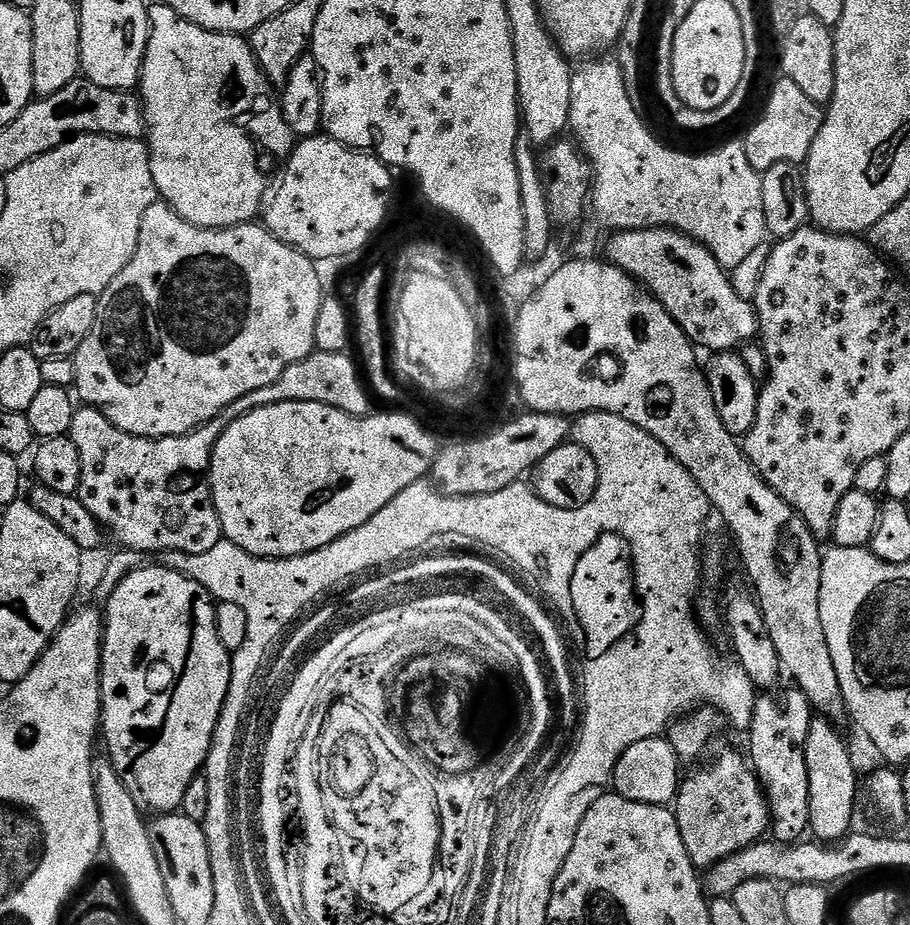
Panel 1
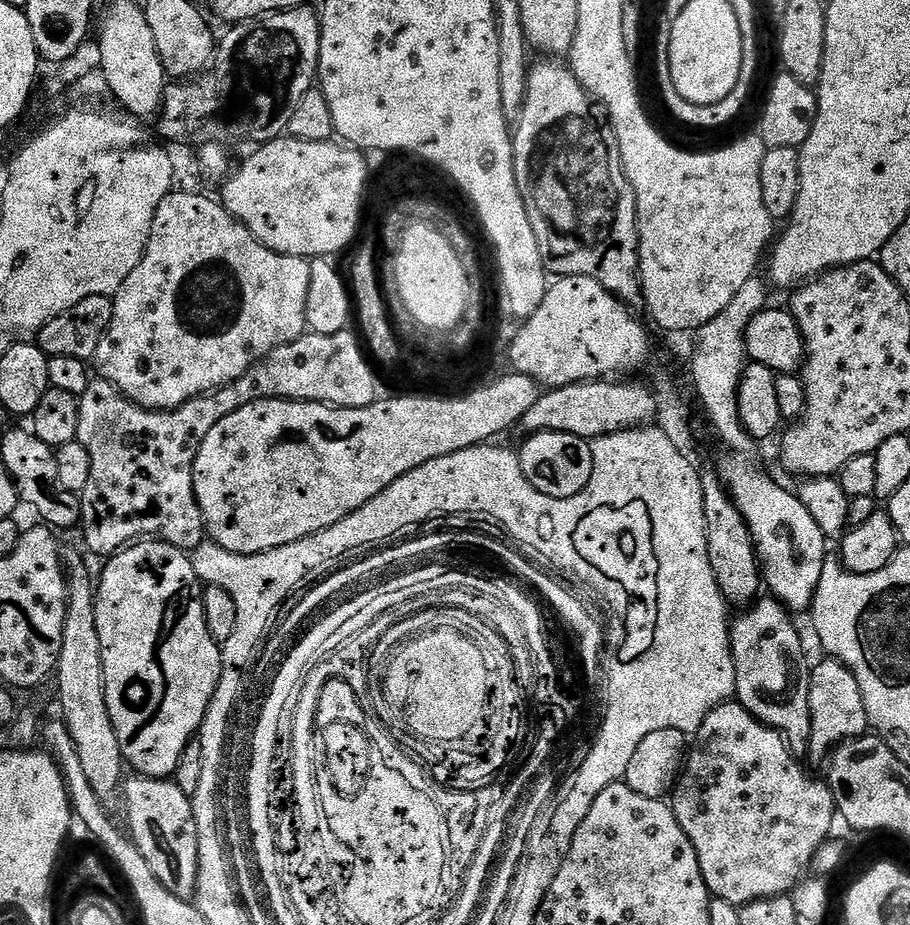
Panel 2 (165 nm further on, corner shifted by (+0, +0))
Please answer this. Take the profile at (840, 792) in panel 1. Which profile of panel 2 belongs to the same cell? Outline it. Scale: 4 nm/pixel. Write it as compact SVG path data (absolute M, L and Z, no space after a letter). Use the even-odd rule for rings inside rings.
M824 658L820 665L812 668L810 714L812 715L810 752L813 757L815 755L827 757L848 740L854 740L869 731L868 715L858 686L858 678L854 678L852 671L841 660Z

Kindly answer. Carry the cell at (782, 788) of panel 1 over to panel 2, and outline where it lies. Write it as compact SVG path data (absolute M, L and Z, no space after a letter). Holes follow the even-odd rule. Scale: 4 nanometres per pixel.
M760 598L751 606L745 607L740 617L733 619L730 624L732 638L732 657L736 671L735 699L754 718L758 718L766 726L784 738L788 749L797 758L807 757L810 752L810 738L812 737L812 715L810 714L810 682L812 668L808 664L808 656L804 653L804 640L796 629L793 613L789 612L779 600L775 598Z

